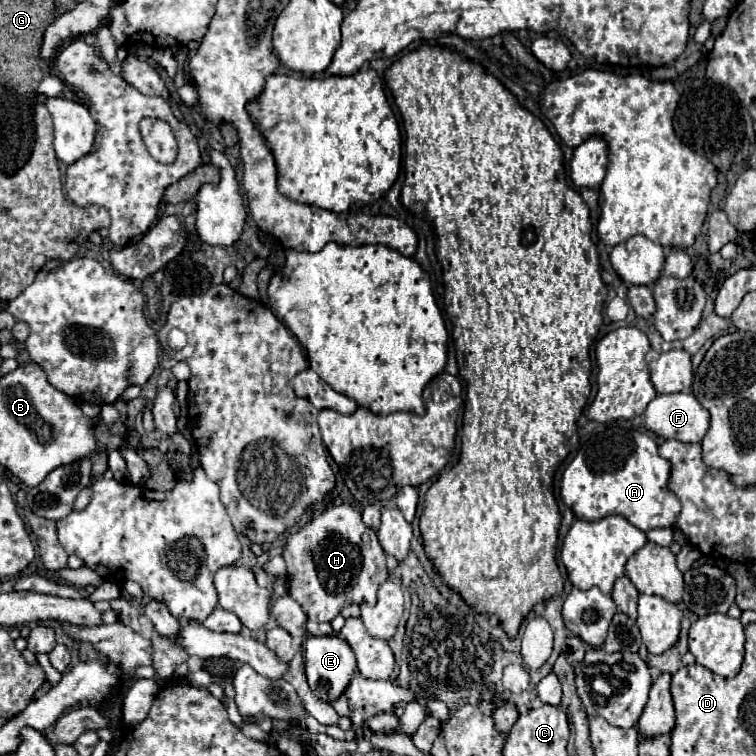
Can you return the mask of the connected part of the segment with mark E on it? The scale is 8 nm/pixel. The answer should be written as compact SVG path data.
M309 637L305 641L307 683L317 699L321 699L325 703L337 701L343 695L343 689L347 689L355 669L357 669L355 655L343 639L339 639L339 637Z

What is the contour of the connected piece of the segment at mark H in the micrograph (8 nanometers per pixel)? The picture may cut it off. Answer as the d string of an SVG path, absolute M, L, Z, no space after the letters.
M351 505L329 507L293 533L287 539L283 559L289 575L289 595L315 623L331 623L351 603L375 605L379 585L389 577L385 551L375 531L363 525L361 513Z

